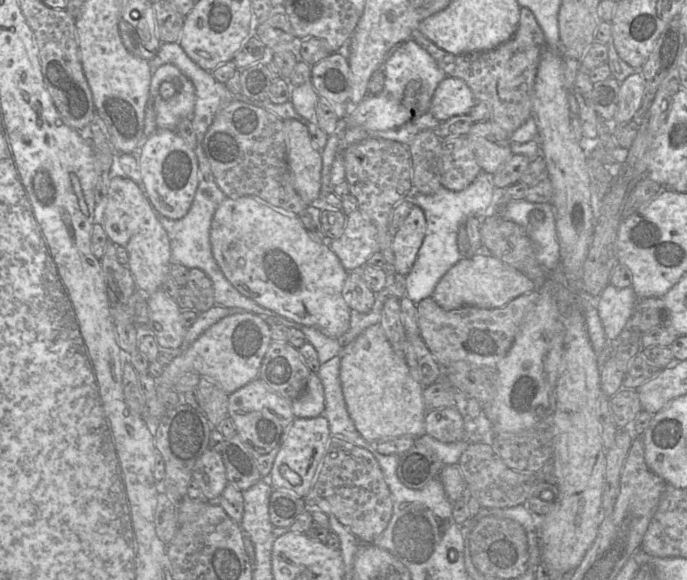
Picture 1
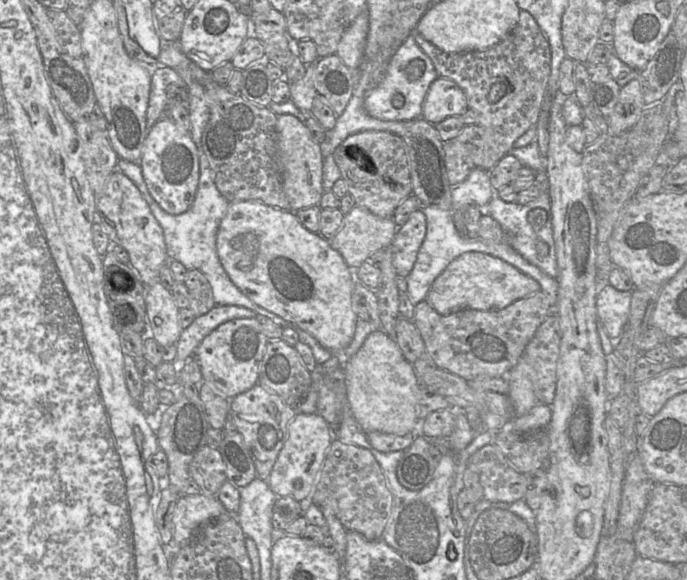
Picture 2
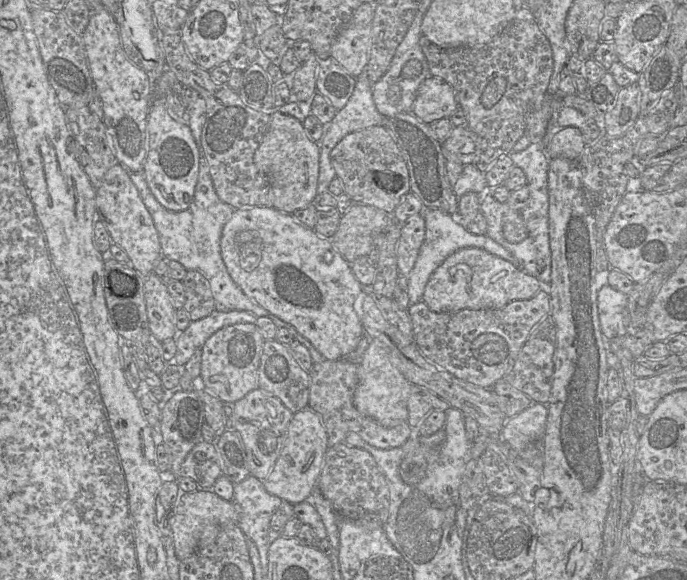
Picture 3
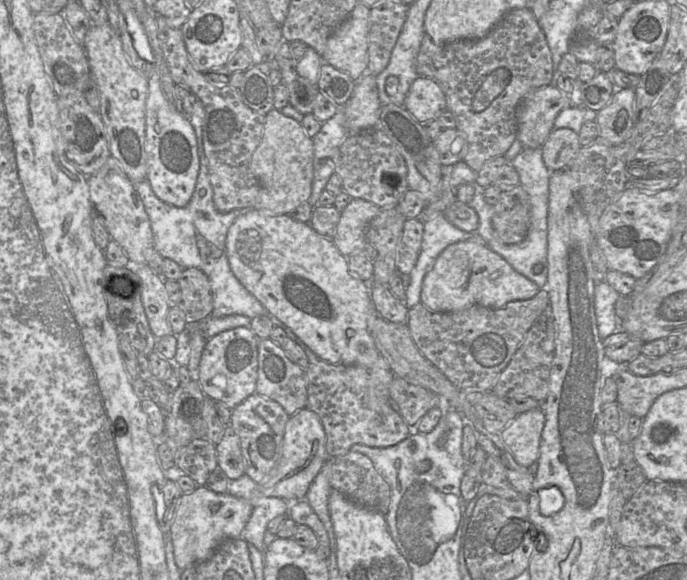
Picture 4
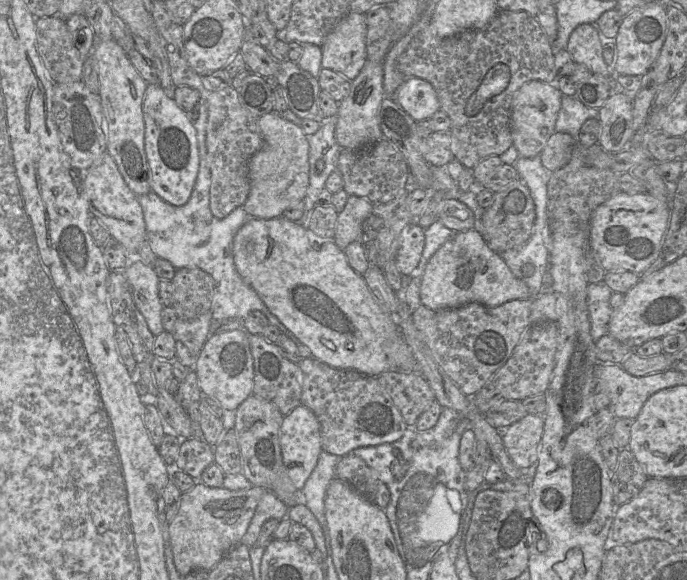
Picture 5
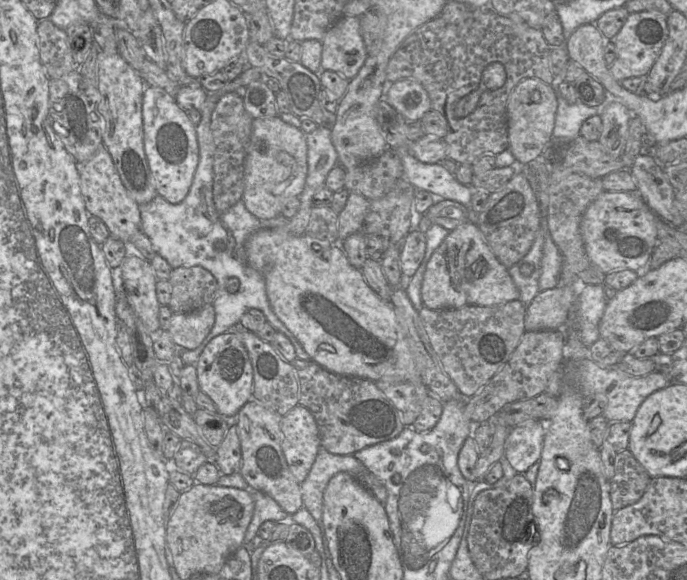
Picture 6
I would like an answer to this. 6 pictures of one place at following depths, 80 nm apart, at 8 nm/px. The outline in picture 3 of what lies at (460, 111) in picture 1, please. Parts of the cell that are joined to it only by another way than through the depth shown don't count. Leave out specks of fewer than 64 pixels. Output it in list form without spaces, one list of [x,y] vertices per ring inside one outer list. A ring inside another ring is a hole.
[[[430,76],[420,84],[411,113],[422,122],[430,124],[449,118],[458,108],[452,87],[442,78]]]

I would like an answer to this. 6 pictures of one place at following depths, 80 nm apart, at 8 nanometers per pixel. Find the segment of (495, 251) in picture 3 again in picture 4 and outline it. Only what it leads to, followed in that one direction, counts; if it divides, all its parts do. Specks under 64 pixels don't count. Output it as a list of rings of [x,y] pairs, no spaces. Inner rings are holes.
[[[444,213],[425,220],[421,250],[410,273],[410,284],[406,288],[404,305],[410,309],[421,303],[420,294],[425,275],[433,268],[436,259],[449,245],[459,241],[475,241],[486,244],[476,232],[465,232],[451,224]]]

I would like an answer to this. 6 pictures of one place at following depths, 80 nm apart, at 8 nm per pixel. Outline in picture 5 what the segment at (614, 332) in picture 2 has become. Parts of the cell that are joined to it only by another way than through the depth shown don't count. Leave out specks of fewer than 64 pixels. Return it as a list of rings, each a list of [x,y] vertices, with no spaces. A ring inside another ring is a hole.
[[[604,280],[587,286],[587,307],[591,323],[591,336],[595,342],[608,333],[608,323],[612,313],[611,294],[612,290]]]

